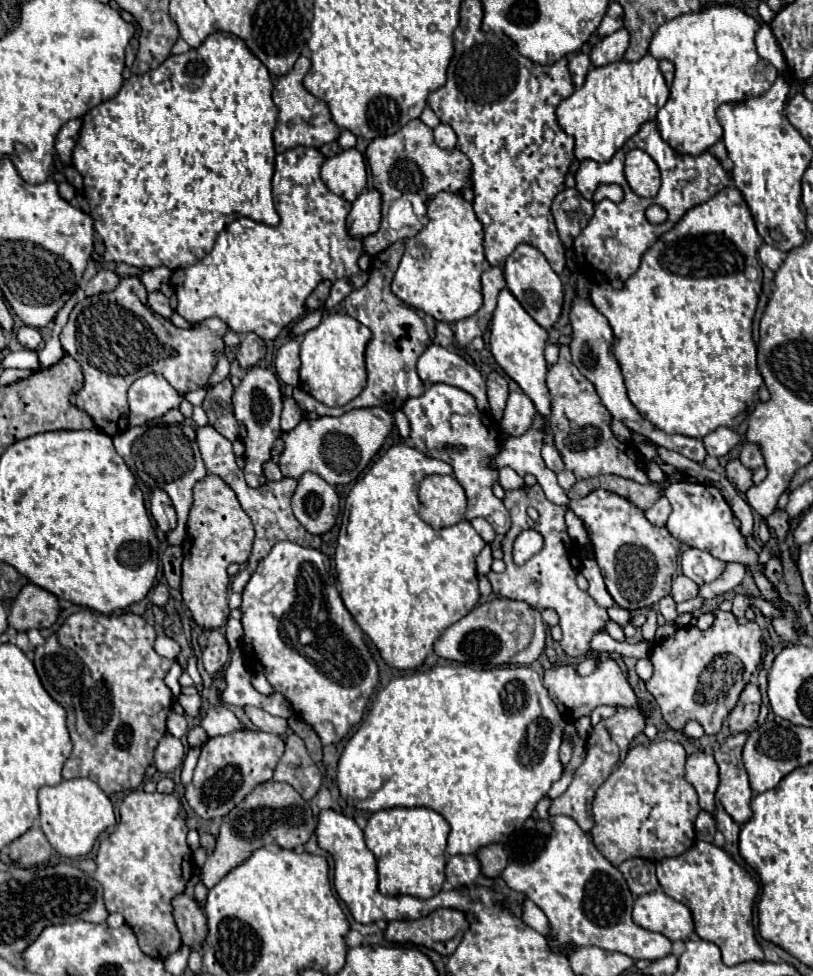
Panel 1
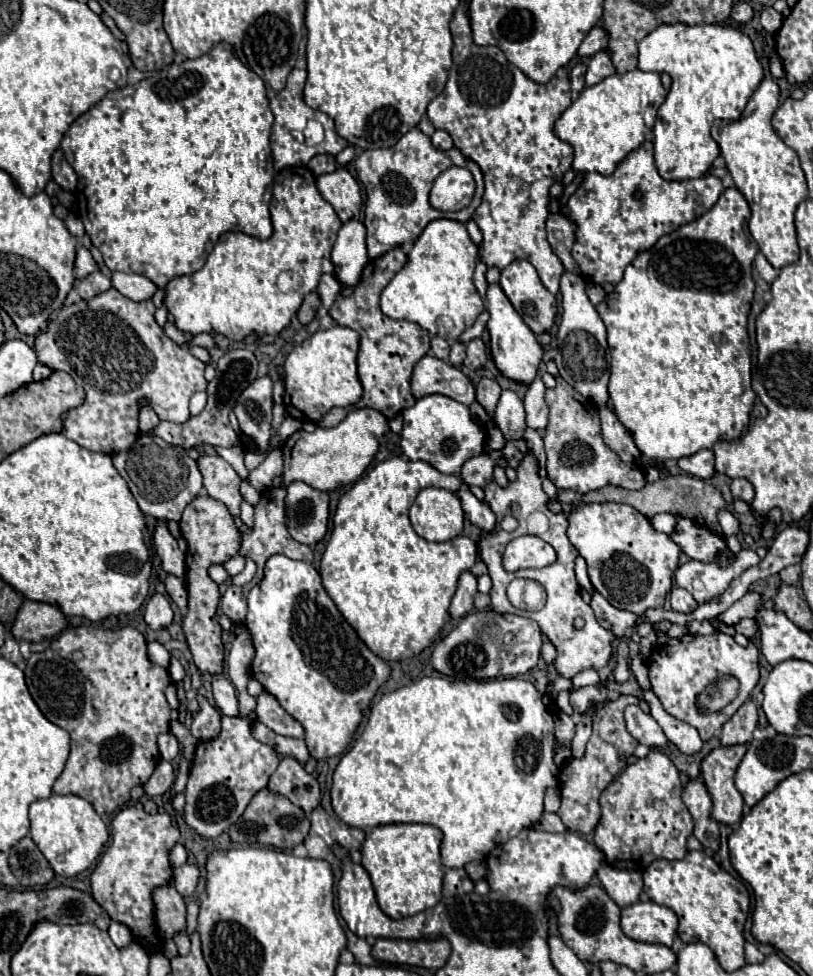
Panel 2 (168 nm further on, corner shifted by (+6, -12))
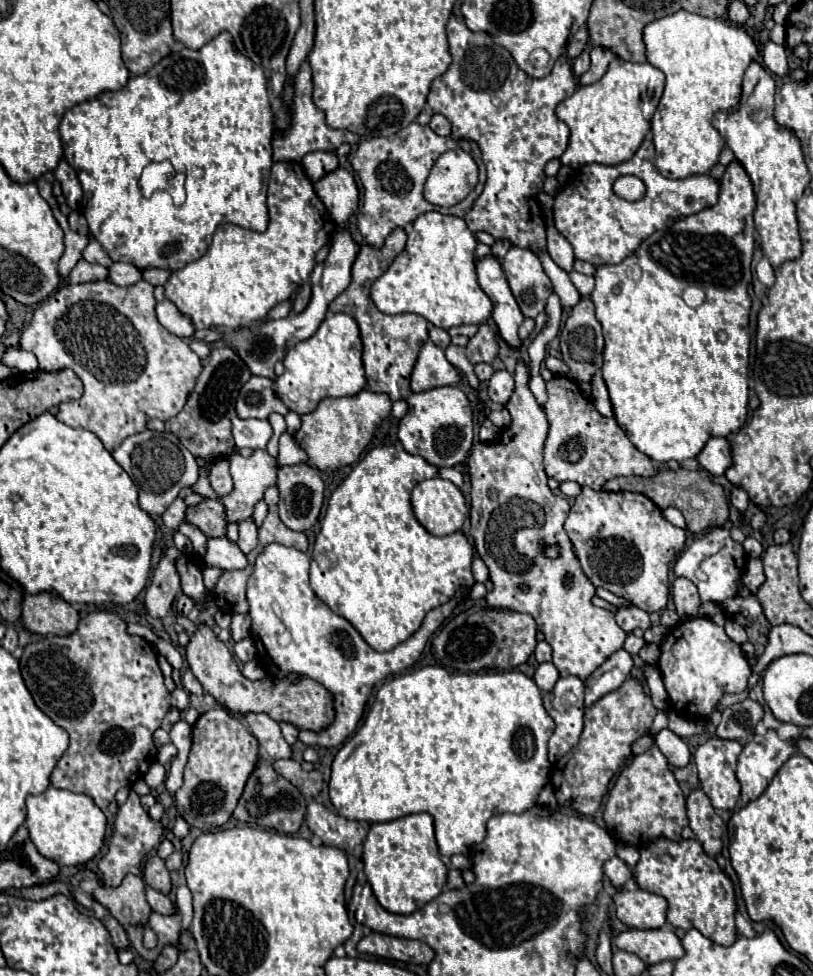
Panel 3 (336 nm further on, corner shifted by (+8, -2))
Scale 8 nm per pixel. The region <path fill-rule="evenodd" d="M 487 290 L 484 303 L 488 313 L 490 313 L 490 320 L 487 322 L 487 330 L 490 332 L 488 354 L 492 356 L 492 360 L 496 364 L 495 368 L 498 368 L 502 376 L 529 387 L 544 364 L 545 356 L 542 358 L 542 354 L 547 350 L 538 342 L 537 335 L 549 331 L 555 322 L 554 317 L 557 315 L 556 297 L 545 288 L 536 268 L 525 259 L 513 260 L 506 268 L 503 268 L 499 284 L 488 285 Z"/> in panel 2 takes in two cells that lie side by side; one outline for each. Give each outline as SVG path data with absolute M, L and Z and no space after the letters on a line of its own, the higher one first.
M525 259L513 260L506 268L501 271L499 279L500 288L503 294L506 294L511 305L514 306L516 312L520 314L522 320L534 334L539 335L546 333L552 328L557 315L556 297L548 291L543 282L541 282L536 268Z
M488 285L487 290L486 301L484 303L488 313L490 313L490 320L487 322L487 330L490 332L488 354L492 356L492 360L496 364L495 368L498 368L502 376L529 387L538 376L540 368L544 364L545 356L542 358L542 354L547 350L541 346L537 335L530 330L520 314L516 312L506 294L503 294L500 285Z

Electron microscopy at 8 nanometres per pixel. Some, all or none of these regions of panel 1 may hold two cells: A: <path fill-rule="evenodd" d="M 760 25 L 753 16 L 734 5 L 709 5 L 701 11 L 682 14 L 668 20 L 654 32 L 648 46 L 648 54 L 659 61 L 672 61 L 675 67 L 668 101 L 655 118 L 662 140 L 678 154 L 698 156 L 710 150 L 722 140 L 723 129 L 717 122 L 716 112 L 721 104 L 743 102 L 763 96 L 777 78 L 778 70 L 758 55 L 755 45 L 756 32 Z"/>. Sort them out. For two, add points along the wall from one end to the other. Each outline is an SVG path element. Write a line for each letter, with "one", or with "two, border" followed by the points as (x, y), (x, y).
A: one

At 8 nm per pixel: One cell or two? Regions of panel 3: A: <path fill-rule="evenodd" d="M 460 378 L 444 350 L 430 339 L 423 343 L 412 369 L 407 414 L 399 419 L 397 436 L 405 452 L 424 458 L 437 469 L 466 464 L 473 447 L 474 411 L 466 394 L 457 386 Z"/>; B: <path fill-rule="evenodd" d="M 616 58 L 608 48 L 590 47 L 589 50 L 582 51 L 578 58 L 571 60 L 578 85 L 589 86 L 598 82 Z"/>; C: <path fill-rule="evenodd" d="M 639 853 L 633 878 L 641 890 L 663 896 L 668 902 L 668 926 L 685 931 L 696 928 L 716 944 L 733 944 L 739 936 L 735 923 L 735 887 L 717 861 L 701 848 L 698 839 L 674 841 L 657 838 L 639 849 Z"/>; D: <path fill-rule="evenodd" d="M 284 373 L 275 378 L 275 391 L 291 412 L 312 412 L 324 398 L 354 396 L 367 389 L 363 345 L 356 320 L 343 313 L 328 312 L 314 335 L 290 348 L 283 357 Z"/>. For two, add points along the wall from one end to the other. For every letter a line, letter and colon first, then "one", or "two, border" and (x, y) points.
A: two, border (456, 385), (441, 385), (425, 391), (411, 393)
B: two, border (589, 50), (589, 67), (578, 78)
C: one
D: one

